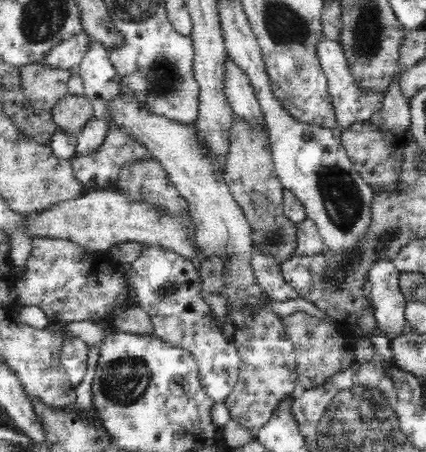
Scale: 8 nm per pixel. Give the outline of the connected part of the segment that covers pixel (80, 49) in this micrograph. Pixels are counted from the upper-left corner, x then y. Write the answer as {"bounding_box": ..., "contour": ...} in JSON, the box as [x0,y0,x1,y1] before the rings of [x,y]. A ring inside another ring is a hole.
{"bounding_box":[39,32,92,69],"contour":[[[80,32],[71,36],[69,40],[61,42],[59,46],[55,46],[47,56],[43,56],[43,60],[39,63],[49,68],[73,69],[83,62],[92,39],[85,32]]]}

